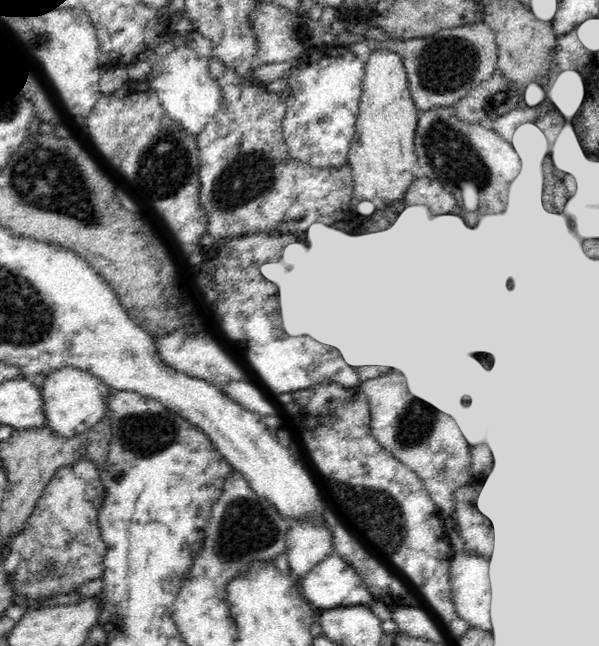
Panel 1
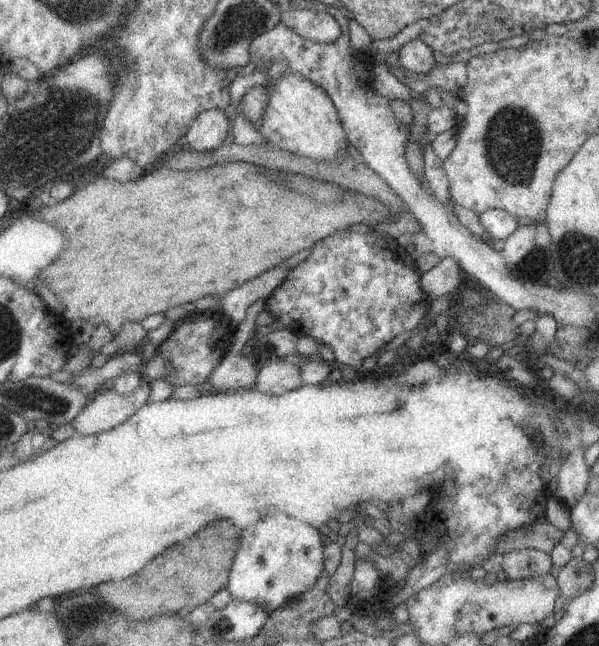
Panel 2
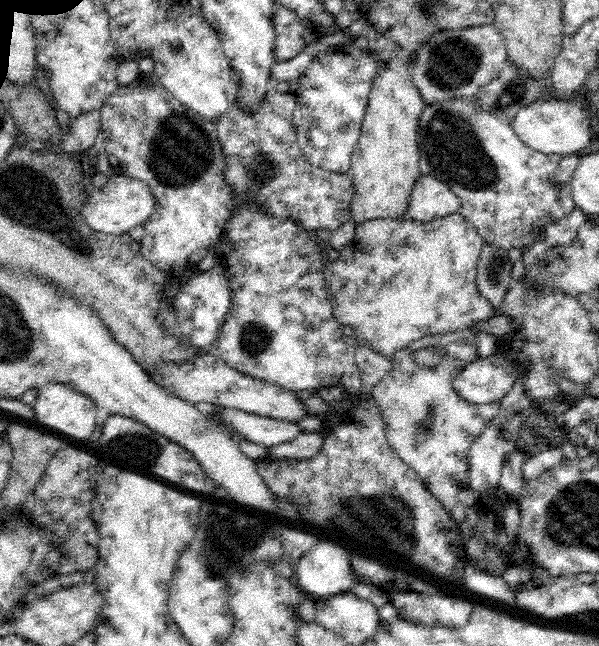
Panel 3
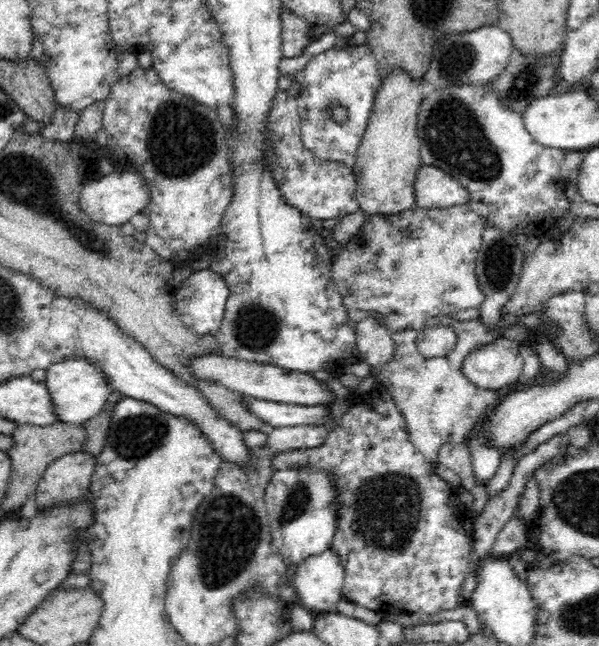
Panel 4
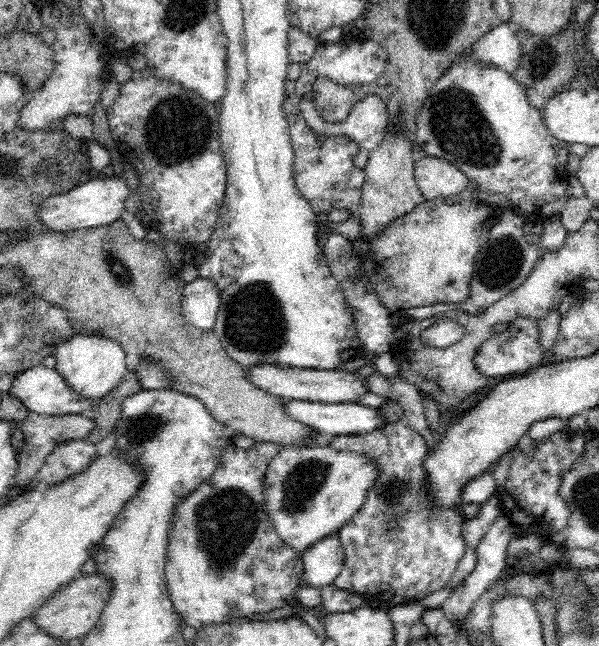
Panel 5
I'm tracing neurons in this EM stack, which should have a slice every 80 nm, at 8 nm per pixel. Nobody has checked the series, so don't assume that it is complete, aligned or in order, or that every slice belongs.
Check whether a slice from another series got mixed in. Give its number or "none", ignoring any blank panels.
2

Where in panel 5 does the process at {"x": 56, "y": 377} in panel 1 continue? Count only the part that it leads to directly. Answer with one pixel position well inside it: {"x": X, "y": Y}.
{"x": 93, "y": 366}

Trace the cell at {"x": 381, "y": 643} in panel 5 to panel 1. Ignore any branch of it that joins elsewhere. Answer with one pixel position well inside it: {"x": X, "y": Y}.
{"x": 355, "y": 628}

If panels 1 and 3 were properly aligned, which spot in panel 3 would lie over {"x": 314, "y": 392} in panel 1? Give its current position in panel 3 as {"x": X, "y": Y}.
{"x": 322, "y": 397}

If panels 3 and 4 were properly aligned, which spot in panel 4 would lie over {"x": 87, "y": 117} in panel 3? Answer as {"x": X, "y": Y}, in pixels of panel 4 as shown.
{"x": 89, "y": 110}

